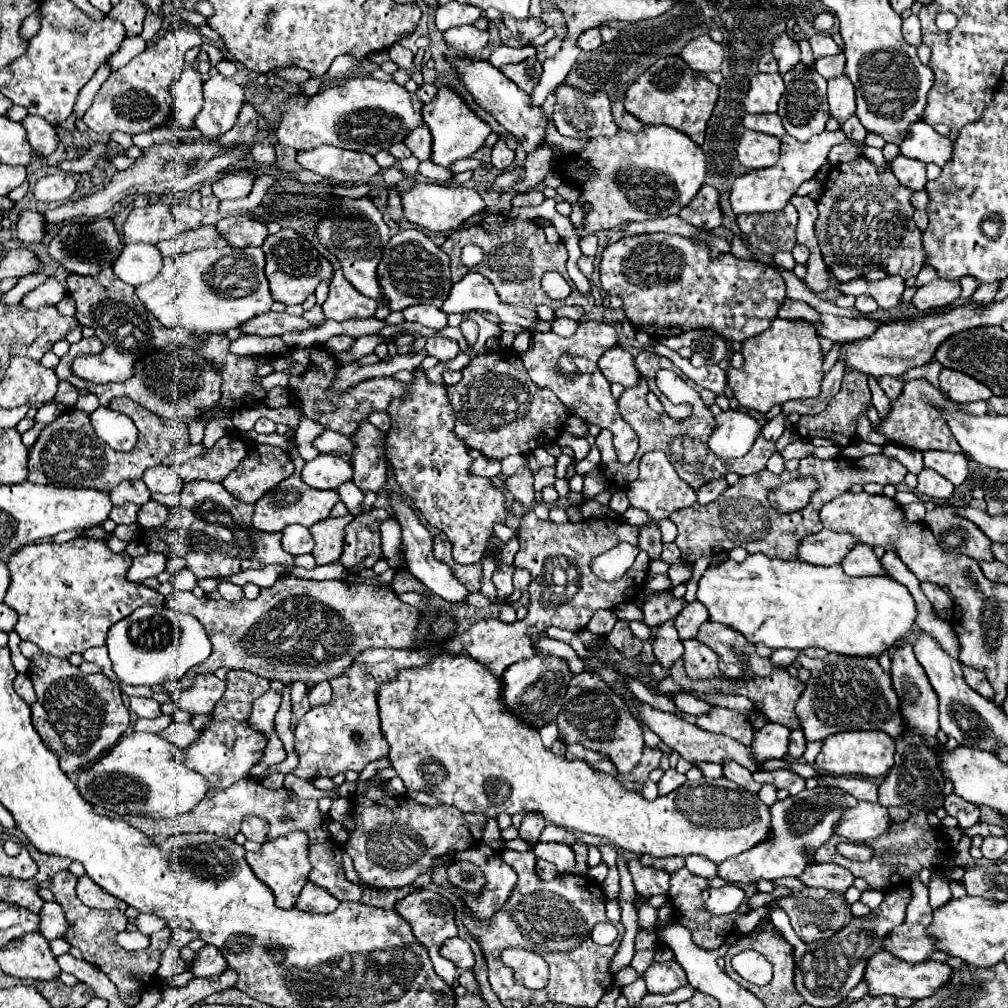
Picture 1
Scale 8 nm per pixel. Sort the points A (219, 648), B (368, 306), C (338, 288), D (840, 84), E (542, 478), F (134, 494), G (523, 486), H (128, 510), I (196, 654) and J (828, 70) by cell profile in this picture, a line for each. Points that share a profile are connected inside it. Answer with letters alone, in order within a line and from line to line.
A
B C
D
E
F
G
H
I
J

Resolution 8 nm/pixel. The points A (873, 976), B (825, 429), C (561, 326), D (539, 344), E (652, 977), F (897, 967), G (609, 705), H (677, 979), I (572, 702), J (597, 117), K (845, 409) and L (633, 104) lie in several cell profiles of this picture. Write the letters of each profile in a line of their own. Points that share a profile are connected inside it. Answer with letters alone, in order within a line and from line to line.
A F
B K
C
D
E H
G I
J
L

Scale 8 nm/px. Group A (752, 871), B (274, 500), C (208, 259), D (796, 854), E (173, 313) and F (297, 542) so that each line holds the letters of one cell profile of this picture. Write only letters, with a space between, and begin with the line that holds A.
A D
B
C E
F

